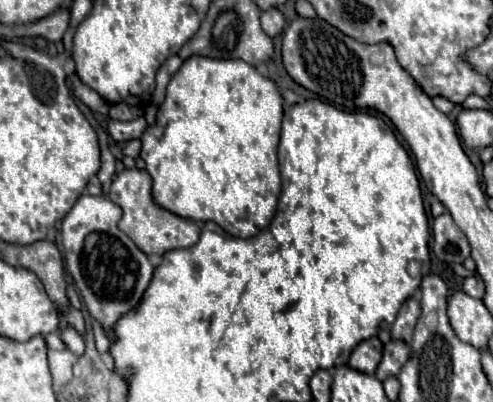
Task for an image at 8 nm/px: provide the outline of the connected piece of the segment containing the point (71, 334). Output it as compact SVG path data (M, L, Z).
M66 327L66 329L62 329L60 337L62 337L62 341L66 343L66 347L68 347L76 357L84 355L84 339L82 339L80 333L76 333L74 327Z

